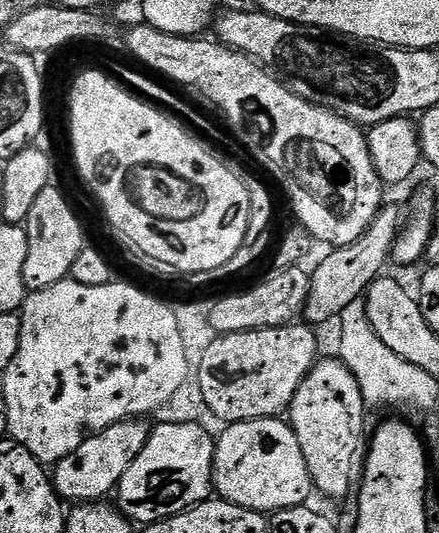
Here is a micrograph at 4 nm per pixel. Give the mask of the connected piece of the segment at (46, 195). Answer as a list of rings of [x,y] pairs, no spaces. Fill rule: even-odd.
[[[50,184],[39,193],[38,199],[31,207],[31,212],[24,223],[29,237],[27,244],[27,264],[23,264],[23,280],[26,291],[32,292],[51,288],[51,284],[66,281],[73,273],[75,256],[87,245],[85,234],[81,231],[81,222],[69,202]]]

